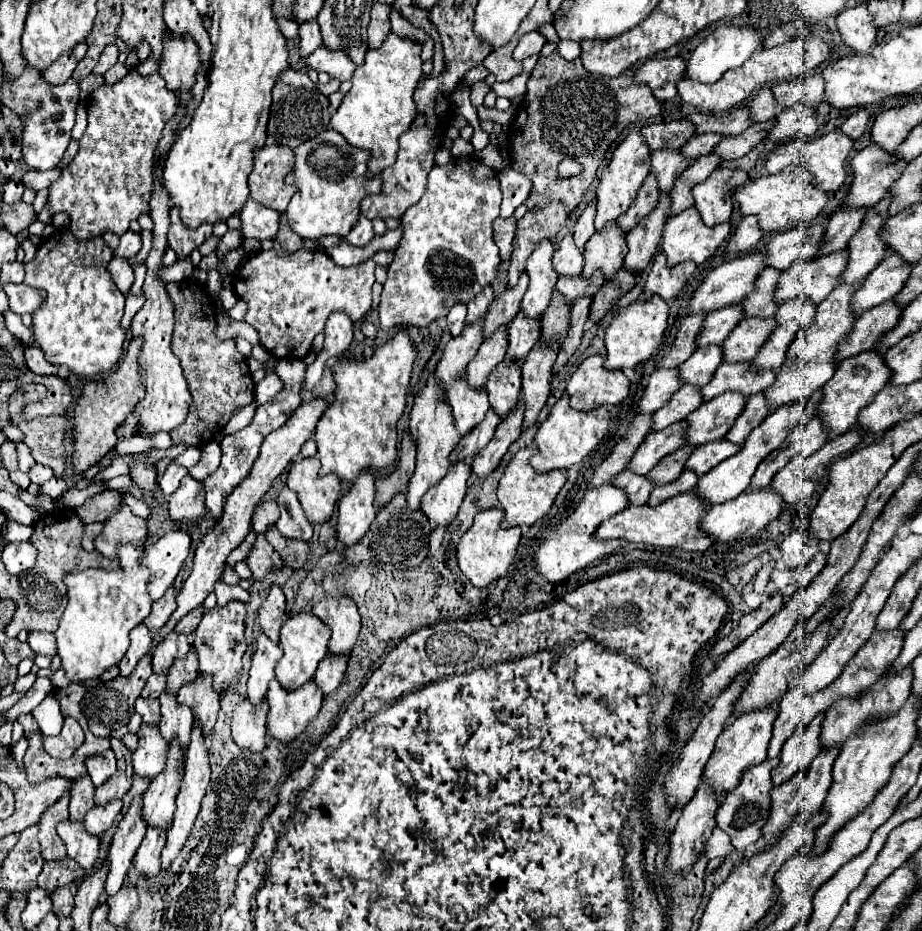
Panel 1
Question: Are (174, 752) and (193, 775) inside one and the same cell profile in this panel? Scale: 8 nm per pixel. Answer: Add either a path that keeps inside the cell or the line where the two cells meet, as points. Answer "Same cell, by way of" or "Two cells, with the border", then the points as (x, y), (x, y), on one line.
Two cells, with the border (183, 766), (185, 763), (185, 751)

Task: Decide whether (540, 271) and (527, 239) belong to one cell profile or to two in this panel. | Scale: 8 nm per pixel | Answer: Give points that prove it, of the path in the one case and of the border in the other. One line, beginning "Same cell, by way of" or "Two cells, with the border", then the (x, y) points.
Two cells, with the border (526, 271), (528, 258), (534, 251), (536, 244), (542, 240), (554, 240)

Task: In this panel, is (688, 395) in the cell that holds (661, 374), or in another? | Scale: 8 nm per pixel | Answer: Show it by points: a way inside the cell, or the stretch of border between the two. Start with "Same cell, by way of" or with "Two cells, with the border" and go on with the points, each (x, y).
Two cells, with the border (653, 414), (662, 406), (665, 406), (676, 393), (676, 390), (683, 385)

